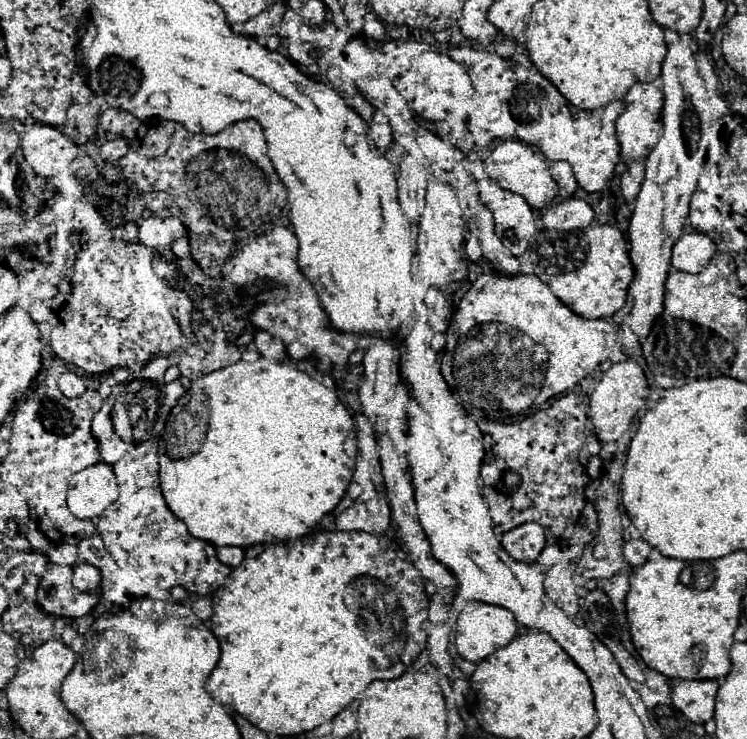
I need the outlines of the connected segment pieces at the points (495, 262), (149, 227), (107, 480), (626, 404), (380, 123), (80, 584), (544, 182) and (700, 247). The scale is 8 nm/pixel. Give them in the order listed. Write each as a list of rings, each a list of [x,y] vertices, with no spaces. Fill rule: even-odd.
[[[480,209],[480,245],[482,253],[496,271],[504,275],[516,275],[520,271],[520,261],[514,255],[510,255],[510,251],[500,243],[500,239],[494,233],[492,217],[484,209]]]
[[[150,215],[140,223],[138,229],[138,241],[146,247],[168,247],[174,239],[182,237],[186,233],[186,227],[180,219],[168,215],[168,217],[156,217]]]
[[[104,463],[86,467],[70,477],[66,505],[78,519],[94,519],[118,499],[112,469]]]
[[[622,361],[612,365],[600,381],[594,385],[590,393],[590,403],[588,403],[588,417],[592,423],[592,435],[598,443],[614,443],[622,437],[624,429],[628,427],[630,419],[638,413],[646,397],[646,381],[640,371],[640,367],[632,361]]]
[[[374,109],[368,123],[370,123],[370,137],[374,139],[376,147],[386,149],[390,145],[390,141],[392,141],[392,129],[390,129],[388,121],[384,119],[384,115]]]
[[[78,563],[74,567],[72,583],[74,583],[76,591],[96,593],[98,591],[98,583],[100,583],[100,571],[90,563]]]
[[[504,141],[499,143],[486,159],[486,173],[488,177],[508,191],[516,191],[533,210],[541,210],[548,206],[557,196],[554,179],[548,169],[548,159],[529,145],[518,141]]]
[[[686,233],[674,243],[672,265],[678,271],[698,273],[704,269],[712,253],[714,253],[714,245],[704,233]]]

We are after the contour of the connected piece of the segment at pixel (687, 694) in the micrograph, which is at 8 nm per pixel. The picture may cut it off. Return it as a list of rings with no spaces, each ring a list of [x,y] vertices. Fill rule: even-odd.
[[[714,679],[678,681],[672,689],[672,699],[692,723],[708,723],[714,717],[714,703],[720,686]]]

